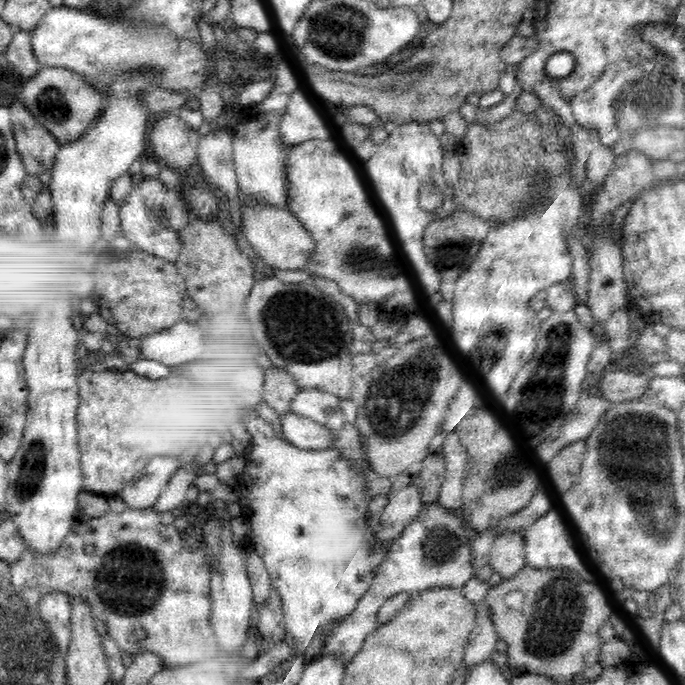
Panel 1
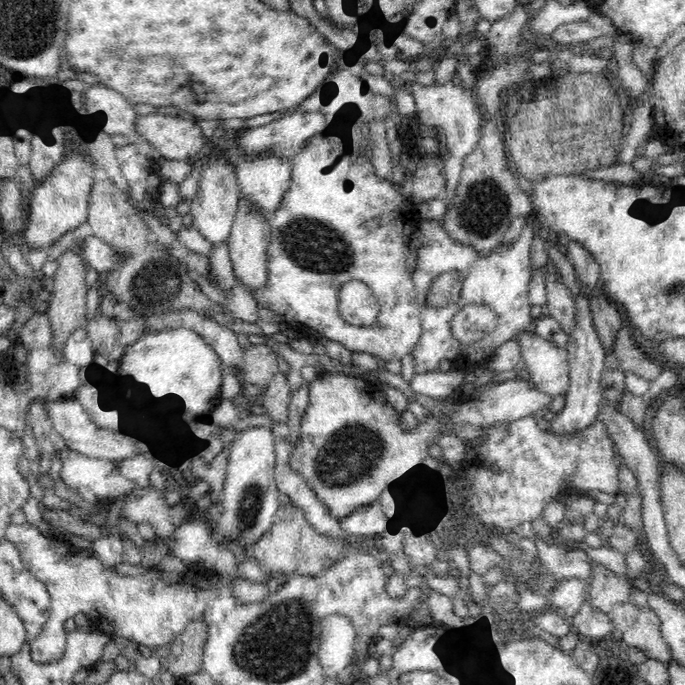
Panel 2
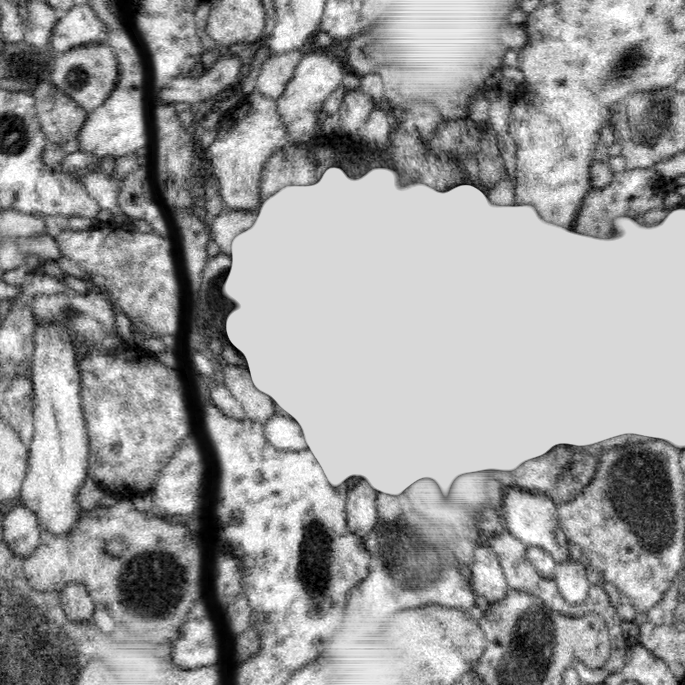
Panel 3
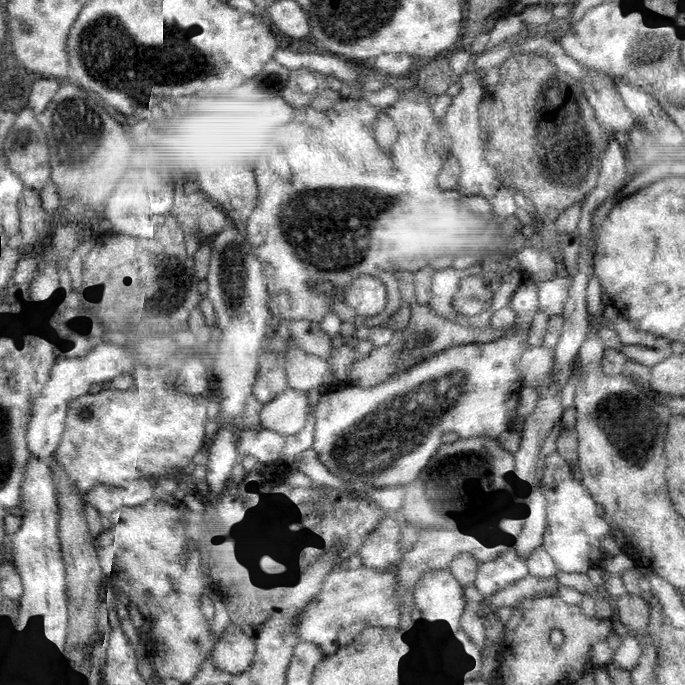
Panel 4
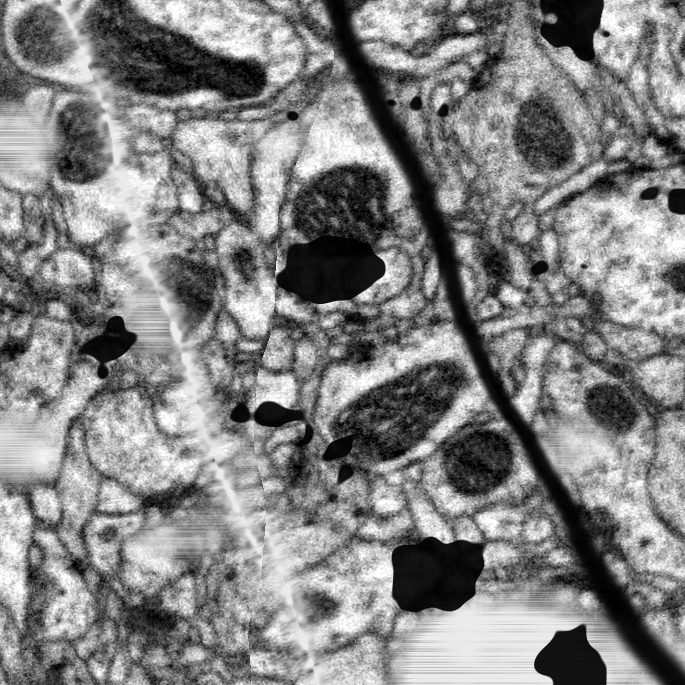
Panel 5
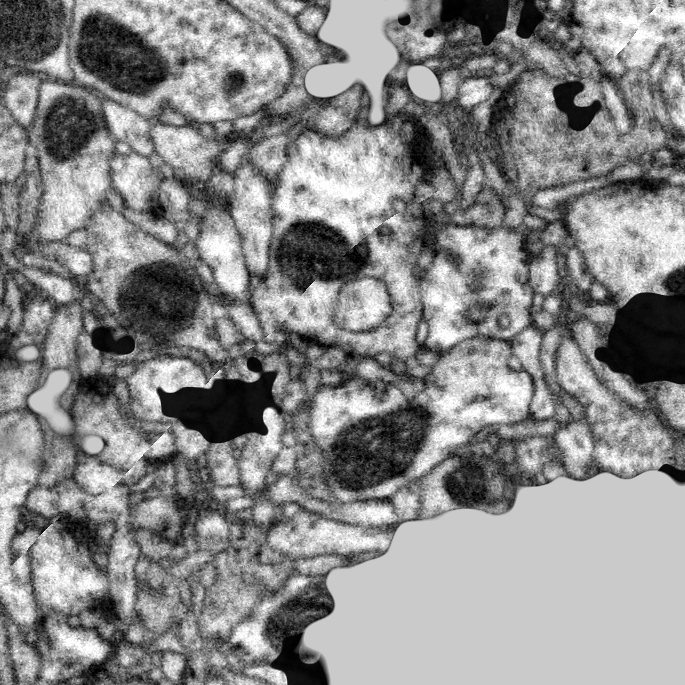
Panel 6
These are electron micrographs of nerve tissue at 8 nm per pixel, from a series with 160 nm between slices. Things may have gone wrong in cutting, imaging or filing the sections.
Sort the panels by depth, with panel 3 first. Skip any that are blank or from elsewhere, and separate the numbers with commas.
3, 1, 4, 5, 6, 2

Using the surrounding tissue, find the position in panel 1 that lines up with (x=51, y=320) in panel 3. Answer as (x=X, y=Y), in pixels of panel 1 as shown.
(x=50, y=354)

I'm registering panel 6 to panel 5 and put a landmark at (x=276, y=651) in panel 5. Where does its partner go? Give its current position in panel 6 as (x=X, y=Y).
(x=269, y=654)

